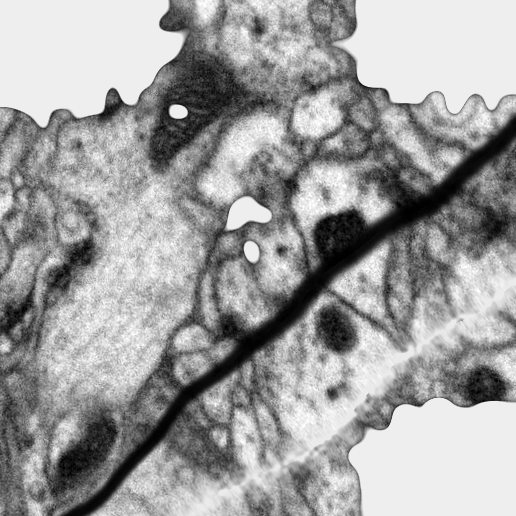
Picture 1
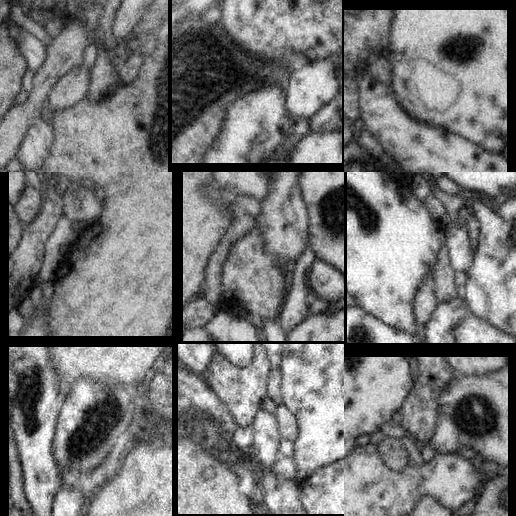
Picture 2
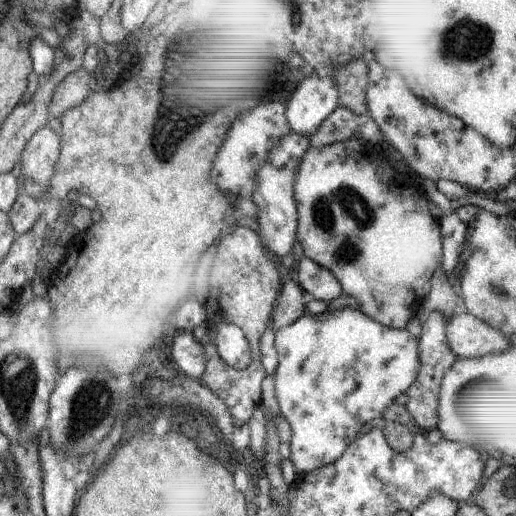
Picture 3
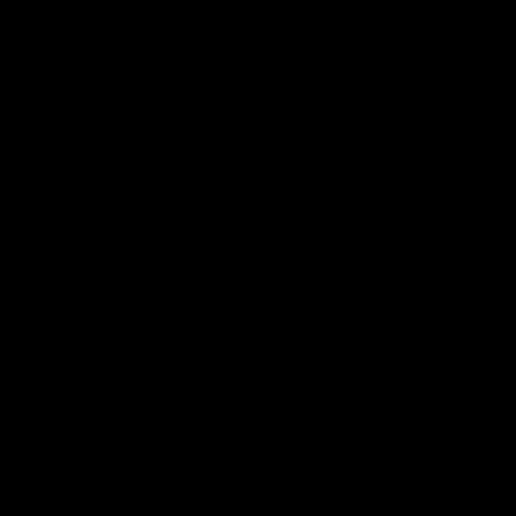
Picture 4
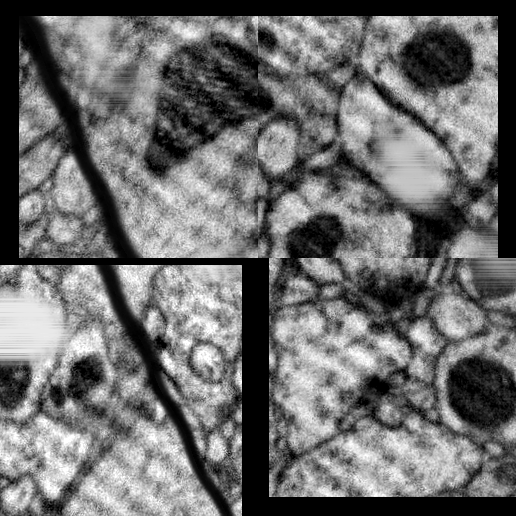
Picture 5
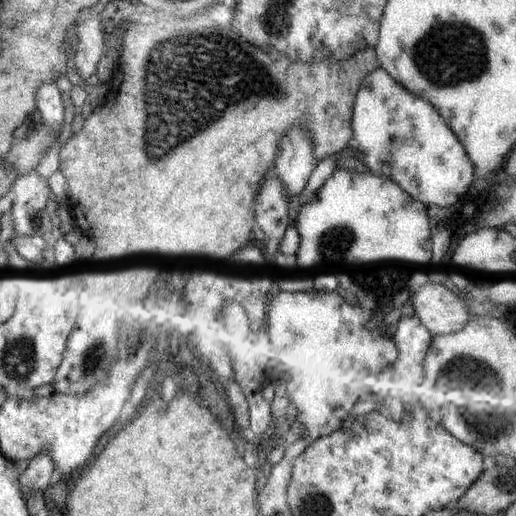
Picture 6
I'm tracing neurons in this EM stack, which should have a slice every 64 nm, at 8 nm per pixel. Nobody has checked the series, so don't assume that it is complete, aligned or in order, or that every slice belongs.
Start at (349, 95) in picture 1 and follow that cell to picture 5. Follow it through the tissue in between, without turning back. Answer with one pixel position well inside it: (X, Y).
(275, 147)

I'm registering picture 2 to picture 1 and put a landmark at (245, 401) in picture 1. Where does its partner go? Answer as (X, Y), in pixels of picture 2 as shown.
(270, 405)

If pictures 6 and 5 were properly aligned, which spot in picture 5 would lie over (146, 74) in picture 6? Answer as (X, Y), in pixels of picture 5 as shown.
(158, 81)

